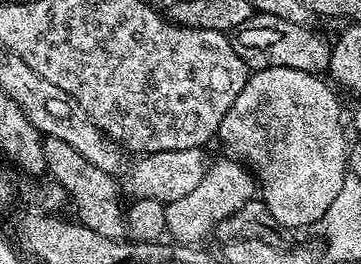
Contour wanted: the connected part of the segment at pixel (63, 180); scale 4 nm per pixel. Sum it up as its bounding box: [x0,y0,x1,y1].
[46,138,126,239]

